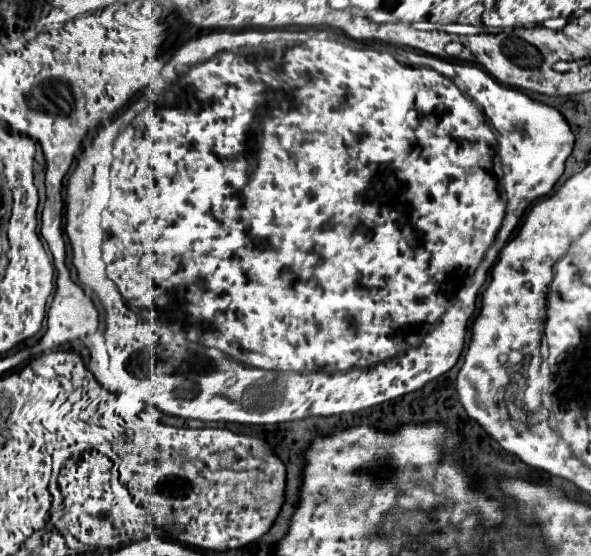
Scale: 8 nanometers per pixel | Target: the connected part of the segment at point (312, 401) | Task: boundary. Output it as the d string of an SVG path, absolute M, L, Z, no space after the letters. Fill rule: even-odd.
M327 29L250 30L248 36L250 38L248 38L246 46L240 46L236 50L222 50L222 52L210 56L206 62L194 62L194 64L204 64L204 66L186 66L192 62L186 62L186 56L182 60L182 54L180 54L180 58L178 58L178 54L174 54L166 66L168 82L162 90L156 92L154 100L132 102L126 106L129 108L124 108L118 113L118 117L108 124L100 125L94 140L76 158L76 168L70 174L68 184L66 184L66 228L64 230L66 230L70 246L72 246L72 264L78 272L78 280L94 290L94 294L100 298L104 312L106 312L104 314L104 322L106 322L105 354L90 357L88 368L96 380L111 393L117 395L127 393L132 396L136 394L142 402L158 406L164 414L172 414L172 416L180 416L180 418L194 418L194 420L202 420L202 422L278 424L278 422L302 420L308 416L354 414L364 408L378 406L382 402L388 402L398 396L420 390L426 382L442 376L458 362L464 342L466 342L468 320L472 318L472 314L476 310L476 298L478 298L480 288L484 286L488 270L496 262L500 250L512 236L514 228L520 224L528 206L534 204L538 198L546 196L554 188L558 178L562 176L564 162L574 148L574 134L572 134L568 122L564 120L564 116L556 108L530 98L522 90L514 90L514 88L500 84L498 80L494 80L486 70L482 70L476 64L442 60L442 58L434 58L434 56L428 56L420 51L399 48L397 54L404 53L407 59L407 61L401 62L387 51L387 46L390 45L359 42ZM358 42L363 45L367 44L367 48L356 48ZM172 74L178 80L170 86ZM486 118L496 128L500 142L496 140L496 134L490 128L490 124L486 122ZM498 146L500 146L502 162L498 156ZM502 164L506 168L504 188L502 188ZM140 312L158 324L166 324L174 330L184 332L186 338L192 342L188 342L184 338L182 340L176 340L176 338L164 340L158 334L158 328L154 328L154 324L144 320ZM266 396L276 398L276 402L274 400L258 402L258 398L266 398Z

